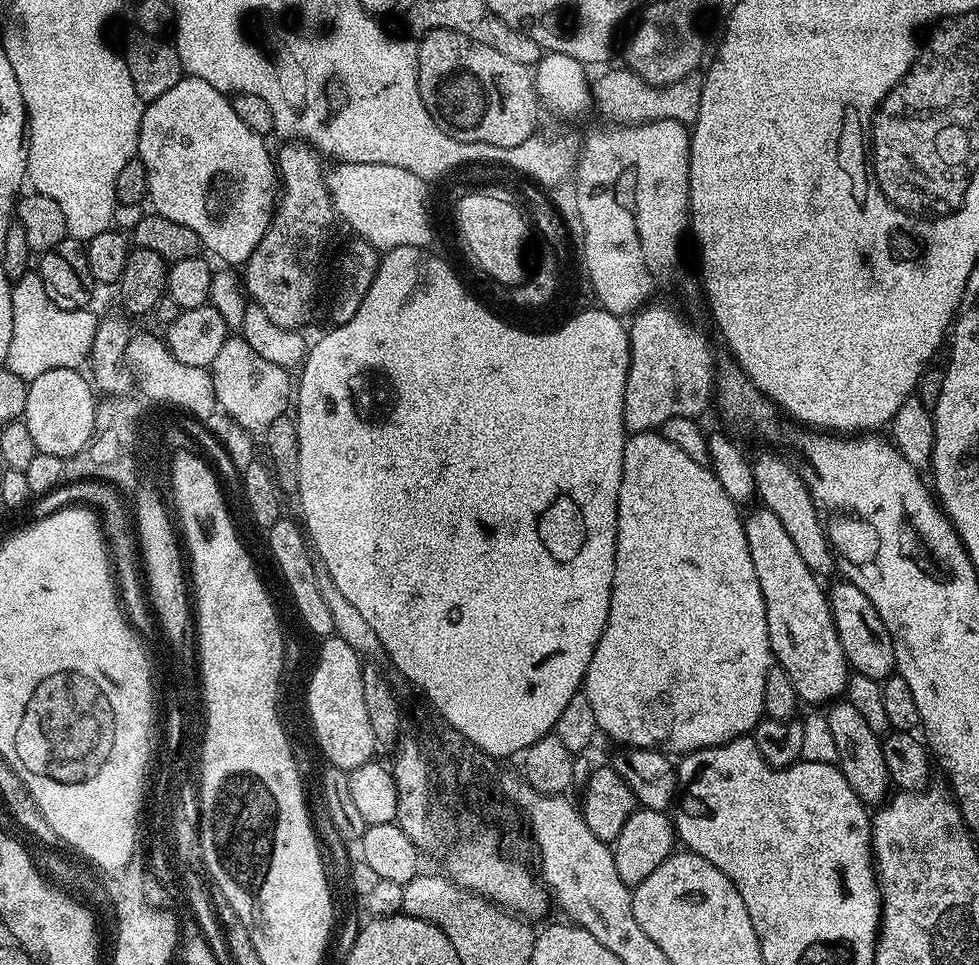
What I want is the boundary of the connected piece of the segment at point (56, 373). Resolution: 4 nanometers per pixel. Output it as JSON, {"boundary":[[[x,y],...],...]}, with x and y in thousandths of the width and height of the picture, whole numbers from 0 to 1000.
{"boundary":[[[60,381],[47,383],[47,388],[39,388],[39,392],[30,397],[27,425],[22,432],[35,454],[37,466],[43,470],[55,470],[66,475],[80,470],[88,462],[96,446],[99,418],[99,407],[85,384]]]}

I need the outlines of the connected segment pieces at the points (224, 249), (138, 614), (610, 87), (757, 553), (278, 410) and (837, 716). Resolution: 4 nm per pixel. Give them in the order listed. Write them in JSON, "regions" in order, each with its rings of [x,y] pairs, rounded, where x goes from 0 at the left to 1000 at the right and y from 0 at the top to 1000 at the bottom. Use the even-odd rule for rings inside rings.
{"regions":[[[[189,78],[182,85],[182,89],[177,89],[176,92],[170,93],[163,102],[154,105],[148,111],[145,126],[143,127],[140,161],[146,171],[149,172],[150,204],[152,210],[154,211],[155,209],[157,213],[156,219],[168,226],[174,226],[174,230],[186,230],[186,234],[194,234],[194,238],[198,238],[198,242],[202,242],[205,254],[211,260],[213,257],[223,268],[230,269],[233,273],[230,275],[248,276],[255,267],[255,263],[259,263],[264,251],[268,251],[268,247],[278,229],[278,223],[282,221],[284,175],[279,159],[274,159],[274,147],[271,142],[259,139],[259,135],[255,135],[255,131],[251,131],[245,125],[243,118],[239,118],[239,110],[236,103],[230,96],[224,95],[219,89],[215,89],[215,85],[206,85],[206,81]]],[[[102,495],[70,497],[55,508],[40,511],[31,522],[31,527],[33,526],[32,538],[34,540],[42,539],[51,533],[75,524],[92,526],[100,533],[102,546],[106,553],[107,567],[110,570],[116,599],[120,603],[120,615],[124,629],[127,631],[132,647],[139,652],[142,658],[150,661],[155,655],[158,656],[159,646],[158,638],[153,633],[145,598],[137,531],[134,525],[131,527],[130,520],[125,516],[127,514],[113,501],[110,502],[105,502]]],[[[634,68],[618,79],[608,80],[604,88],[606,101],[613,108],[613,116],[618,125],[628,126],[633,131],[663,128],[666,124],[692,124],[695,128],[706,131],[713,122],[713,106],[715,105],[715,83],[704,81],[687,87],[671,89],[659,87],[654,79],[650,79],[640,69]]],[[[779,524],[768,528],[760,535],[762,566],[766,566],[766,582],[770,582],[770,595],[774,595],[774,607],[778,607],[778,620],[782,624],[790,685],[803,694],[814,726],[845,731],[863,720],[868,699],[860,665],[856,665],[849,625],[843,610],[838,610],[839,602],[819,582],[795,536]]],[[[235,348],[228,355],[215,384],[222,420],[239,432],[241,439],[253,450],[269,451],[277,437],[293,428],[298,412],[296,388],[293,382],[268,371],[246,348]]],[[[864,723],[855,724],[845,735],[844,743],[855,773],[853,791],[864,806],[864,810],[868,810],[868,819],[872,819],[872,823],[876,823],[878,830],[885,835],[902,833],[909,824],[909,809],[905,790],[901,785],[900,764],[891,759],[889,752],[885,752],[880,740],[876,740],[876,736]]]]}

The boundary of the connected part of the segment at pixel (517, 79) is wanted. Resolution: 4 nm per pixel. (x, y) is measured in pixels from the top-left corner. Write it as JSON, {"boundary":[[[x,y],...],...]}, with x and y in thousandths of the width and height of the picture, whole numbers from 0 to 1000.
{"boundary":[[[456,29],[436,34],[430,41],[433,42],[428,42],[425,51],[427,93],[439,122],[443,122],[455,139],[472,147],[496,147],[501,151],[514,153],[529,151],[529,147],[537,147],[537,143],[545,140],[549,136],[550,101],[545,75],[540,67],[524,64],[510,52],[492,48],[492,44],[484,39]]]}

